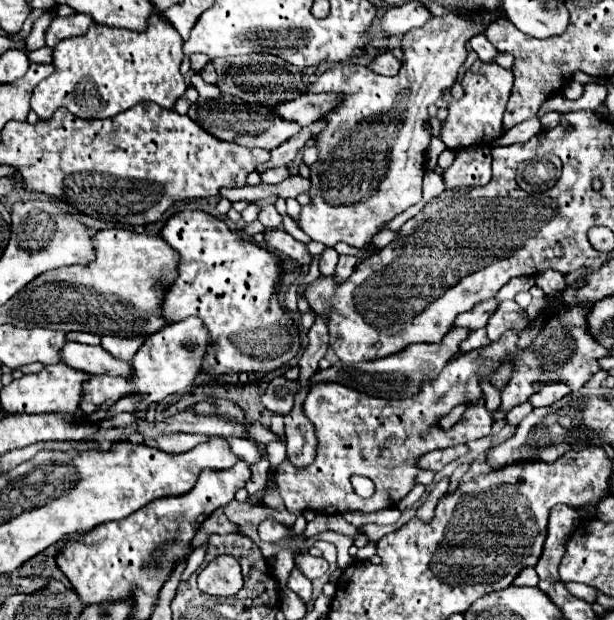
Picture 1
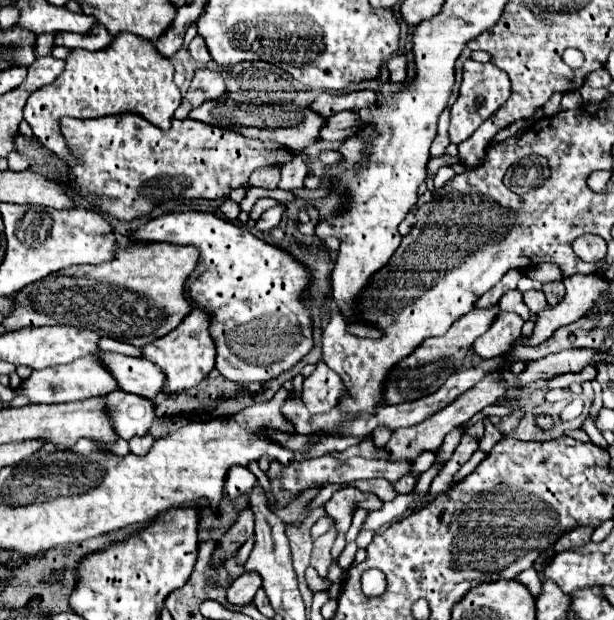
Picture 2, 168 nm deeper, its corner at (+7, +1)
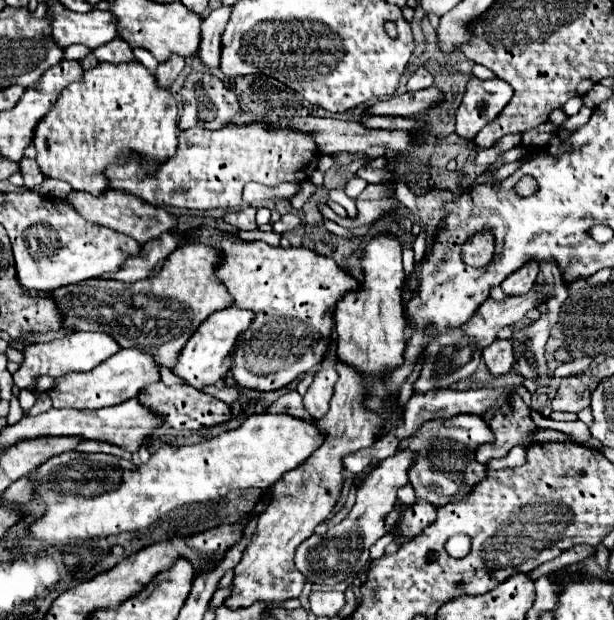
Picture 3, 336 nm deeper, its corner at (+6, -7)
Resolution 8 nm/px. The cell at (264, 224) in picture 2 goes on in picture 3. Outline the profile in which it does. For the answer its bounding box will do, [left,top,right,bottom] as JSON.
[273,213,301,234]

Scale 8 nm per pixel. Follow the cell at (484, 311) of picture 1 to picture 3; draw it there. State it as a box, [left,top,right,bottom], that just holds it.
[501,262,539,296]

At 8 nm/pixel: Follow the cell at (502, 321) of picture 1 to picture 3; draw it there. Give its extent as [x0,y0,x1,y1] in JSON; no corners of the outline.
[483,338,515,374]

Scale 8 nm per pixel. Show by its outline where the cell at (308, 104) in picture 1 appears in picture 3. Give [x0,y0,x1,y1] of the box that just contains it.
[369,88,441,116]

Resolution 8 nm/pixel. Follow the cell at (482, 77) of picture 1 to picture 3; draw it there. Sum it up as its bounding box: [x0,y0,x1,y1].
[455,76,513,140]

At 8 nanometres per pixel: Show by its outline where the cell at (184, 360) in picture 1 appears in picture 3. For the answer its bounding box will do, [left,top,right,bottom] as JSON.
[173,306,253,390]

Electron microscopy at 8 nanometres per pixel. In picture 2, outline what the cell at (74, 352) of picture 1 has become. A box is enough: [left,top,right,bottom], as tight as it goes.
[96,350,166,400]

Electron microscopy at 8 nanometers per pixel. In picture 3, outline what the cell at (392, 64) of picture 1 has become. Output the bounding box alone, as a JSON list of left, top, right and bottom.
[407,66,433,92]

